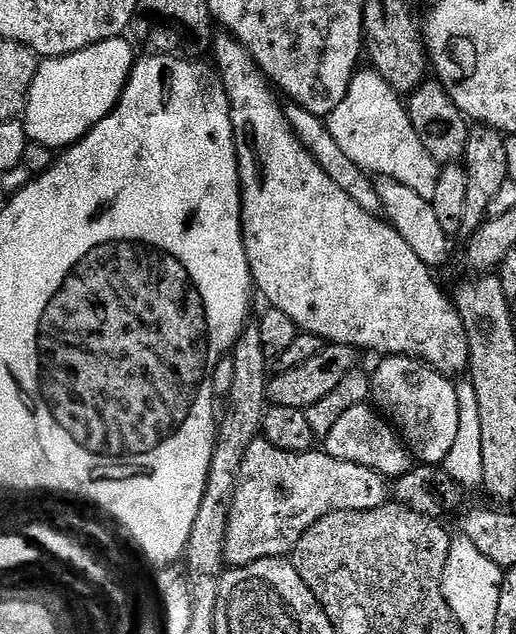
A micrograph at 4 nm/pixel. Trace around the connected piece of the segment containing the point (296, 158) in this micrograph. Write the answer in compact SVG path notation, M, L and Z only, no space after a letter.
M229 34L221 35L214 40L215 62L213 61L213 63L216 65L218 75L222 78L223 86L226 87L226 93L230 99L230 114L234 117L235 125L242 127L243 124L250 131L250 136L254 139L254 156L258 159L259 166L262 167L262 192L256 193L255 196L247 195L242 205L242 241L246 247L246 257L250 263L250 275L257 291L259 288L266 295L267 305L270 308L279 308L288 318L294 320L301 331L316 334L324 342L346 344L355 350L367 348L370 352L379 352L377 355L382 358L387 356L412 356L414 359L422 361L423 364L429 364L430 367L436 369L437 372L441 372L444 376L461 377L470 367L468 334L453 299L449 295L446 297L445 290L434 281L435 273L424 262L420 262L420 258L416 258L412 246L408 246L408 242L404 242L404 238L400 238L397 230L381 215L356 206L356 202L352 202L352 198L348 198L348 194L344 194L344 190L340 190L340 186L336 186L336 182L332 182L332 178L328 178L328 174L324 174L324 170L320 170L320 166L312 158L312 154L308 154L308 150L304 150L300 138L288 122L283 101L278 101L280 99L279 93L267 80L266 75L254 61L250 51L239 40L235 40L233 36Z

